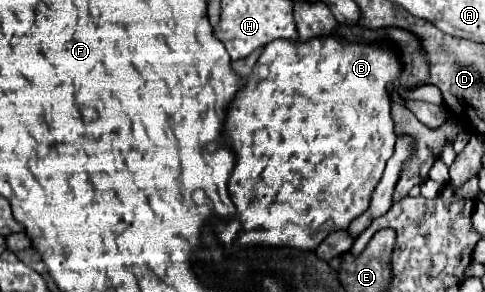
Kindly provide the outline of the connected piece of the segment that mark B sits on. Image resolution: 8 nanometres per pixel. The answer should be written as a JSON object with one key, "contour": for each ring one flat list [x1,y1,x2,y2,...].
{"contour":[[332,35,312,37,308,41,276,39,264,47,262,55,258,57,258,61,254,65,252,75,246,77,242,91,232,101,228,115,226,115,226,123,224,123,222,143,232,147,238,155,238,161,236,161,236,167,234,167,232,179,230,179,230,195,232,195,232,201,238,209,236,219,234,221,218,221,214,225,220,242,225,248,225,255,235,253,240,248,272,248,280,247,280,245,312,251,320,245,320,241,328,233,338,231,338,229,346,229,352,219,356,219,360,213,364,213,368,209,370,197,372,197,372,193,374,193,374,189,376,189,376,185,384,173,386,161,394,153,394,143,396,143,394,121,390,115,392,99,390,99,388,85,392,85,394,81,400,79,400,57,396,57,396,49,390,49,390,47,392,45,380,45,378,41,376,41,376,45,368,45,366,41,352,45,346,39,336,39]]}

